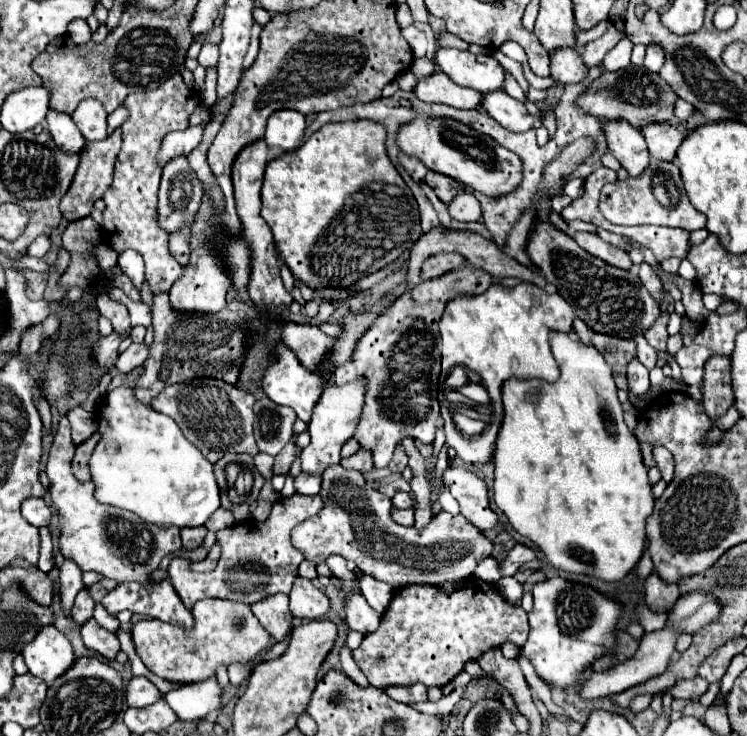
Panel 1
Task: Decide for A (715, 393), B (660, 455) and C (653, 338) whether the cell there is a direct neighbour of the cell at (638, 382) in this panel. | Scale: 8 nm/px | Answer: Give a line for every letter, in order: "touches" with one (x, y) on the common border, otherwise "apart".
A: apart
B: apart
C: apart

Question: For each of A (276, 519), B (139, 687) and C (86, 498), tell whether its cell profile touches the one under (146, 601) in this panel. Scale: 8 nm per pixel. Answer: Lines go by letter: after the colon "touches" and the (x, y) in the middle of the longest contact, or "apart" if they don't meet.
A: touches (178, 595)
B: apart
C: touches (135, 583)

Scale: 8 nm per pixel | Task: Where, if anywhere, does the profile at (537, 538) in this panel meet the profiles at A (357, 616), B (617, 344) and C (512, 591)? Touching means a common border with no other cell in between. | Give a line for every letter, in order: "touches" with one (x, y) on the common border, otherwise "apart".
A: apart
B: touches (601, 354)
C: apart

